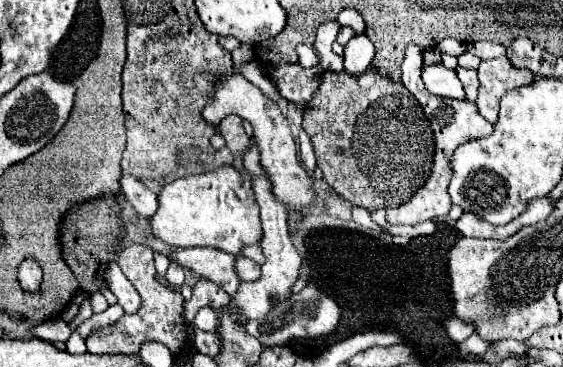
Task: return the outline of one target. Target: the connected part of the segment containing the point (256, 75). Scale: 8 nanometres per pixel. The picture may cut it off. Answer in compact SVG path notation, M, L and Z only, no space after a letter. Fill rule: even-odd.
M254 60L248 62L244 68L240 68L240 74L246 80L250 80L254 86L258 86L262 90L262 94L272 100L272 102L276 102L276 104L288 104L288 100L274 88L274 84L268 80L268 76L264 76L258 66L254 66Z

